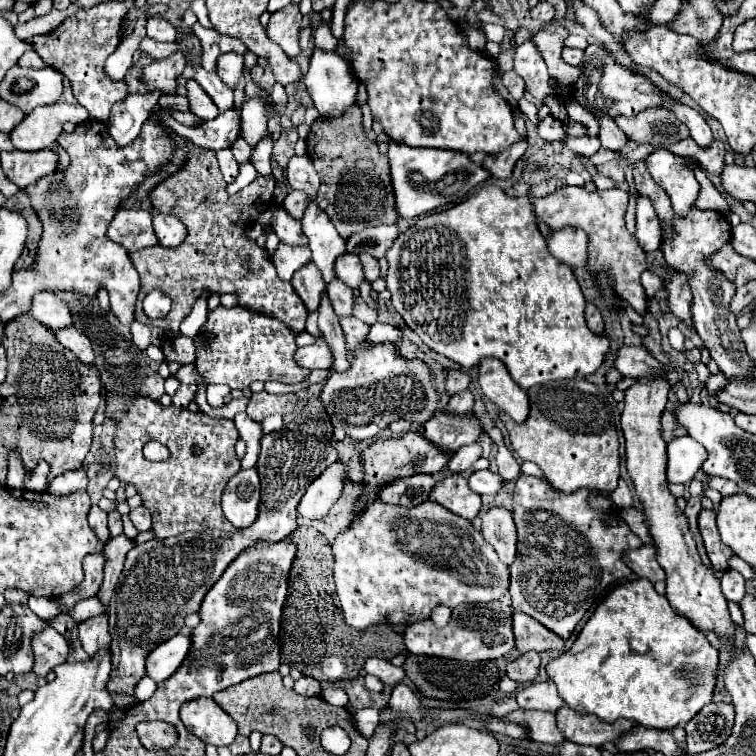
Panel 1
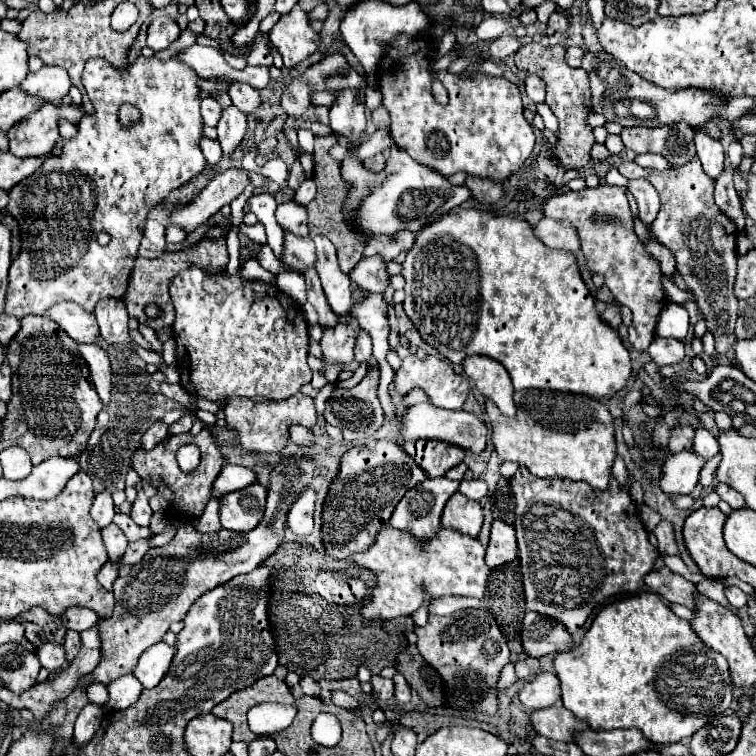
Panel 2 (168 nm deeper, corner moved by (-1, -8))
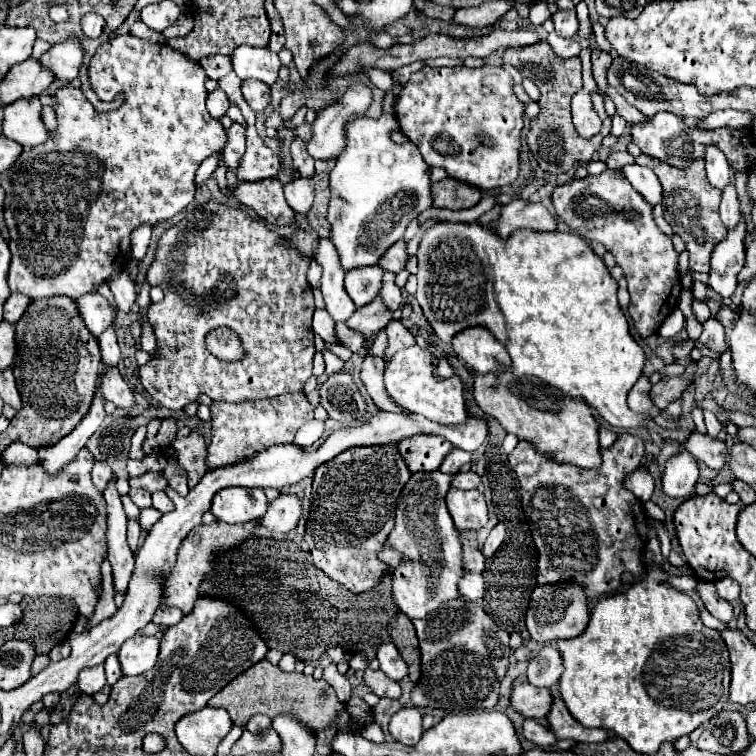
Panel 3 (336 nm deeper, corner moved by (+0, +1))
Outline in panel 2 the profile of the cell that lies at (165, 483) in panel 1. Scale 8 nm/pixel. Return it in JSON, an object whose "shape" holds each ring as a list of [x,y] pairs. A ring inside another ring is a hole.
{"shape":[[[202,429],[198,435],[190,435],[190,433],[182,433],[182,435],[168,435],[164,441],[160,441],[152,451],[144,451],[144,449],[138,449],[134,455],[132,455],[132,467],[138,471],[140,477],[148,477],[148,479],[156,479],[154,475],[160,477],[160,481],[166,485],[166,489],[158,489],[162,497],[166,497],[170,503],[172,503],[172,511],[178,511],[178,513],[184,513],[186,517],[198,517],[202,515],[206,503],[210,501],[208,493],[212,489],[212,481],[218,477],[220,469],[224,465],[224,457],[218,449],[218,445],[214,443],[214,437],[210,431]],[[188,443],[194,443],[200,447],[202,451],[202,461],[200,461],[200,467],[186,475],[180,471],[178,463],[176,463],[176,451],[182,447],[182,445],[188,445]]]}

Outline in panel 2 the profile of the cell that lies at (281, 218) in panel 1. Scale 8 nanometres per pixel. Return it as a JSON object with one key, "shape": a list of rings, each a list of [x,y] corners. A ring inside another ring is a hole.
{"shape":[[[296,201],[280,203],[276,209],[276,219],[282,229],[288,229],[288,231],[296,233],[298,237],[308,235],[308,213],[306,213],[304,205],[300,205]]]}

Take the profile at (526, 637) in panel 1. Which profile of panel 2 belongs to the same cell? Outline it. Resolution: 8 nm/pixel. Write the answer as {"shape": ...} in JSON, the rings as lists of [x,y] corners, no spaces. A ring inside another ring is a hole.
{"shape":[[[528,611],[522,625],[522,645],[530,657],[564,653],[574,647],[574,637],[554,617]]]}

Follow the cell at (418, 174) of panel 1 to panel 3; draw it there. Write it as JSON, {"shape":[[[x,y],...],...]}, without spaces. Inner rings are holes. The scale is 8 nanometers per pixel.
{"shape":[[[383,112],[378,120],[362,117],[347,122],[347,128],[345,128],[345,148],[343,148],[343,152],[339,154],[337,164],[335,164],[333,172],[331,172],[331,202],[329,202],[329,214],[327,214],[327,220],[331,222],[331,228],[333,228],[333,232],[331,232],[331,242],[335,244],[335,248],[337,248],[337,252],[339,252],[339,258],[341,258],[341,266],[343,266],[345,270],[351,270],[351,268],[357,268],[357,266],[375,266],[377,260],[381,258],[381,254],[383,254],[391,244],[395,244],[397,240],[403,238],[403,232],[405,232],[407,224],[409,224],[417,214],[421,214],[421,212],[425,212],[425,210],[431,208],[431,184],[433,184],[433,182],[431,182],[431,168],[423,162],[423,158],[421,158],[421,154],[419,154],[419,150],[417,150],[417,146],[415,146],[413,142],[407,140],[405,144],[395,144],[395,142],[389,140],[389,134],[391,134],[393,130],[397,130],[397,128],[399,128],[399,126],[397,126],[397,120],[395,120],[395,114],[393,114],[393,112]]]}

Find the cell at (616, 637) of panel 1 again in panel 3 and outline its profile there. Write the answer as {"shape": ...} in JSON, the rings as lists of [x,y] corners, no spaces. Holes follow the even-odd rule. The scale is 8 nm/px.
{"shape":[[[641,580],[627,592],[601,598],[591,610],[585,632],[571,640],[559,640],[557,650],[565,666],[559,678],[561,698],[571,716],[583,726],[613,730],[641,754],[653,754],[665,740],[673,742],[691,734],[721,712],[729,698],[731,664],[723,638],[699,620],[699,610],[689,596],[667,584]]]}

